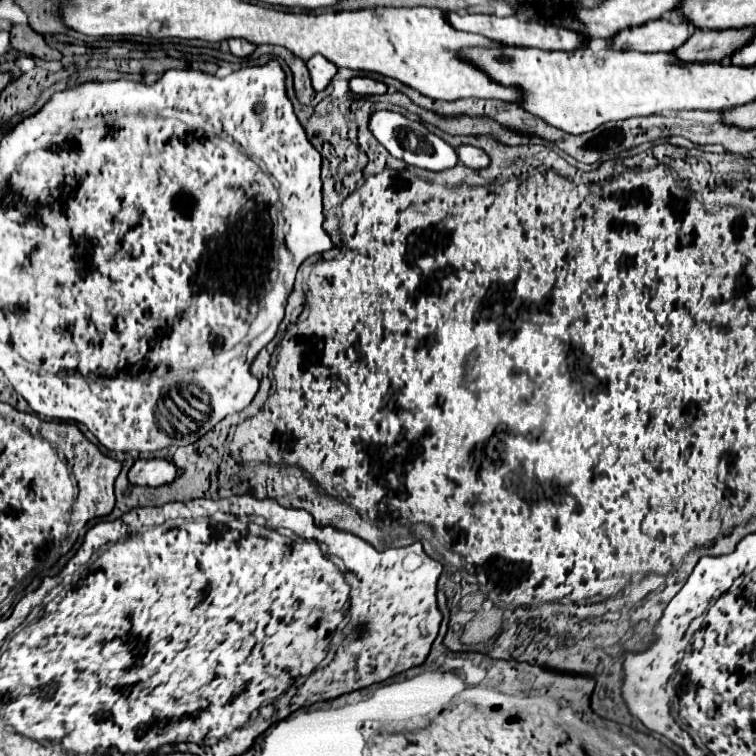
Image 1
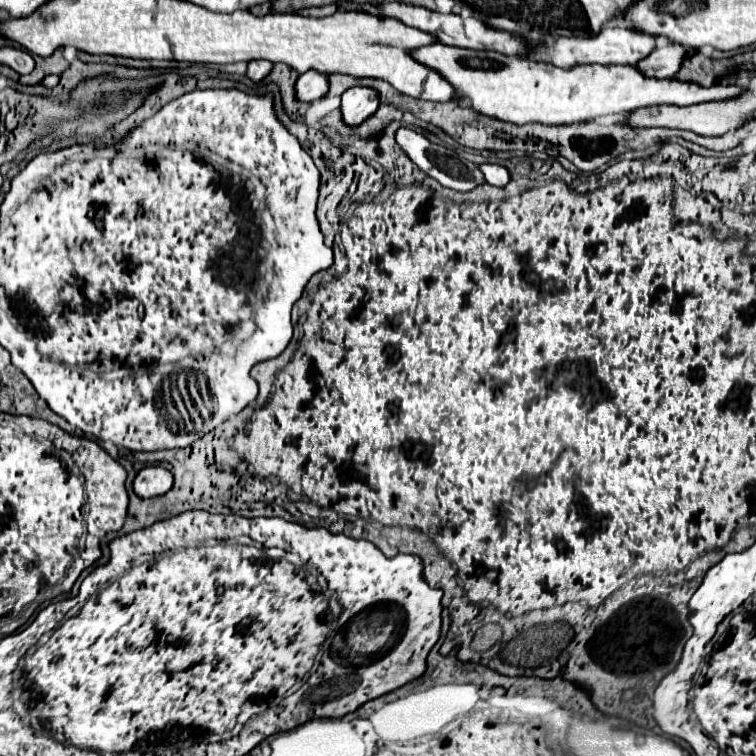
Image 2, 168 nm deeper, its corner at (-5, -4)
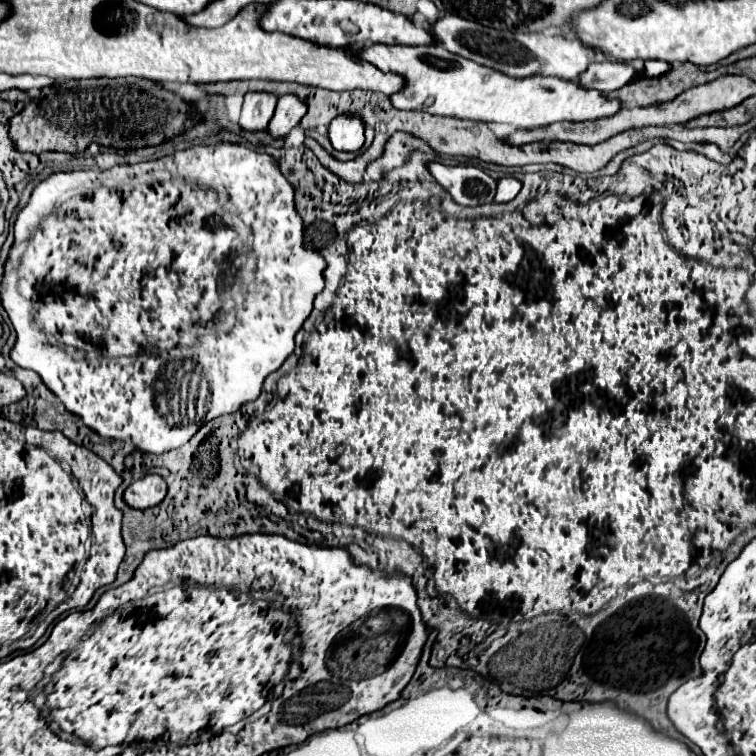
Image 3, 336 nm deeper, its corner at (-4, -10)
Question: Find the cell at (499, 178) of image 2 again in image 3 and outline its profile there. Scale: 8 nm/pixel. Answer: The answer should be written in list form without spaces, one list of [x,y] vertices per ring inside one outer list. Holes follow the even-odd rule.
[[[504,177],[498,181],[498,191],[496,191],[496,203],[508,203],[512,201],[522,189],[522,183],[514,177]]]

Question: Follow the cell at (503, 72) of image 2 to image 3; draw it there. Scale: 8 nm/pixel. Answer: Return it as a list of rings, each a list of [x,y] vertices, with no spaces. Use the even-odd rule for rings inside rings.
[[[370,45],[356,53],[358,59],[372,63],[380,71],[392,71],[404,77],[404,87],[390,95],[396,109],[426,111],[432,115],[448,115],[470,121],[508,123],[516,129],[546,127],[556,121],[590,121],[614,115],[622,103],[606,99],[600,91],[586,91],[574,81],[552,77],[512,79],[492,71],[490,67],[472,63],[470,59],[452,55],[432,45]]]

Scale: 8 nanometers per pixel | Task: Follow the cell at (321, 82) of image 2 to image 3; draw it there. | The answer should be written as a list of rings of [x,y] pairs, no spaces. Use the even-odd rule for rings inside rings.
[[[294,95],[280,97],[278,105],[276,105],[276,111],[274,111],[274,117],[268,125],[268,133],[274,139],[286,137],[298,125],[298,121],[302,119],[304,113],[306,113],[306,105],[300,103],[300,99],[296,101]]]

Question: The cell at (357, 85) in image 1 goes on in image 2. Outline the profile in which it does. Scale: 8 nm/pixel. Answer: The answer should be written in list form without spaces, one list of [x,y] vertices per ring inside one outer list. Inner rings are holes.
[[[351,87],[341,97],[341,111],[347,125],[359,125],[379,107],[379,93],[371,87]]]

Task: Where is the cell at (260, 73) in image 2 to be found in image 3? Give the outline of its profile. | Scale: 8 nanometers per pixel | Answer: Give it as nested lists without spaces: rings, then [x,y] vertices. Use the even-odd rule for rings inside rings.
[[[248,93],[244,97],[244,107],[242,107],[242,117],[238,125],[244,131],[264,131],[274,115],[278,97],[268,95],[268,93]]]

